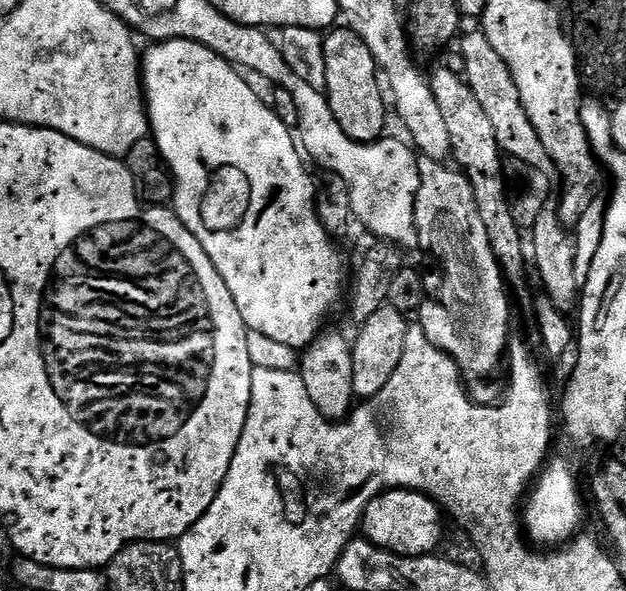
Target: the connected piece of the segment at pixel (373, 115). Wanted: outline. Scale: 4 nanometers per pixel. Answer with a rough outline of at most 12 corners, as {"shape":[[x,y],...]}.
{"shape":[[351,27],[324,37],[326,109],[352,141],[385,136],[382,77]]}

